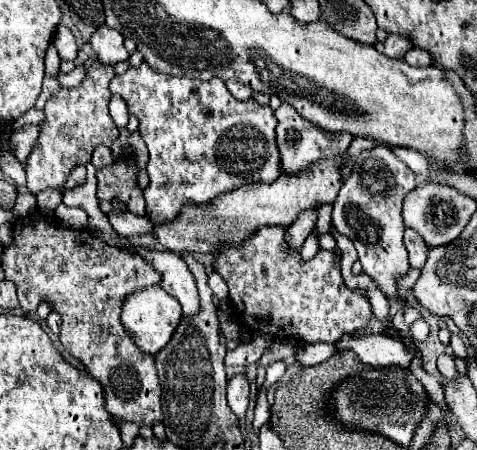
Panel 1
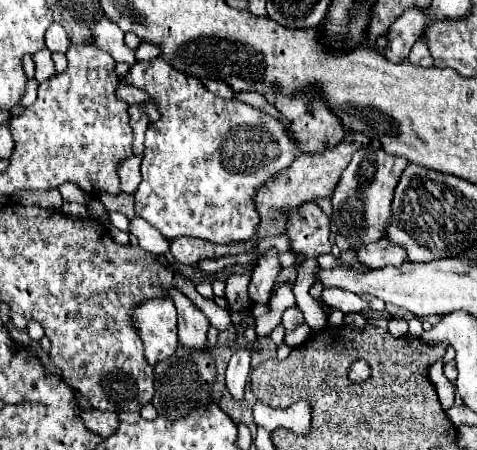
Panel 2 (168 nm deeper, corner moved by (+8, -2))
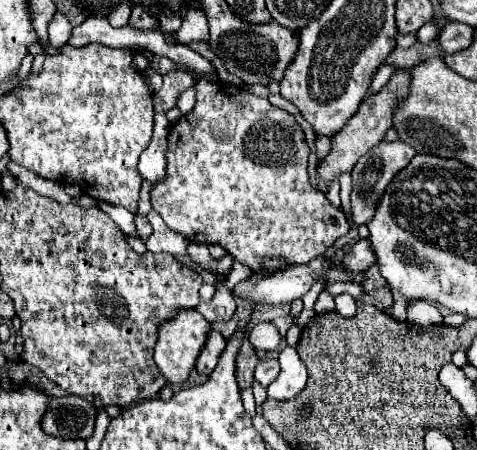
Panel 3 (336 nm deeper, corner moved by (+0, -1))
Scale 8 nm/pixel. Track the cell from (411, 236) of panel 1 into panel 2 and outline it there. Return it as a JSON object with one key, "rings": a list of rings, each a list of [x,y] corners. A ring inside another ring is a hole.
{"rings":[[[380,238],[364,248],[354,248],[356,258],[366,268],[384,268],[384,266],[400,266],[406,260],[406,252],[400,246],[394,246],[386,238]]]}

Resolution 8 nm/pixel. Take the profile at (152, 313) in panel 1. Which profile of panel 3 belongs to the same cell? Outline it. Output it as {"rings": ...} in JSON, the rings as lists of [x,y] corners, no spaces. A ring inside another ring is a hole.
{"rings":[[[182,309],[176,313],[176,317],[168,319],[164,325],[160,325],[158,341],[154,347],[154,363],[168,381],[180,383],[180,381],[188,379],[188,373],[196,365],[196,357],[206,341],[208,331],[210,331],[210,323],[196,309]]]}

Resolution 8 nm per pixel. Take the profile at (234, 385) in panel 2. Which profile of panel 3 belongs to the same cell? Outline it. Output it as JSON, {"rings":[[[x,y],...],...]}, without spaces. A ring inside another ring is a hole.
{"rings":[[[258,323],[248,333],[248,339],[250,339],[254,351],[260,351],[260,349],[262,351],[276,351],[282,341],[282,335],[278,329],[266,329],[266,323]]]}

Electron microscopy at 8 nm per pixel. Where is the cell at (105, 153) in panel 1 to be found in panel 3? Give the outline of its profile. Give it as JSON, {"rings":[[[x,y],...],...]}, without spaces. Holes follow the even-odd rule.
{"rings":[[[166,115],[154,117],[154,133],[152,133],[152,141],[150,145],[142,151],[140,161],[138,161],[138,171],[142,175],[142,179],[156,183],[160,179],[164,179],[164,169],[166,169],[166,137],[168,137],[168,127],[170,121],[166,119]]]}

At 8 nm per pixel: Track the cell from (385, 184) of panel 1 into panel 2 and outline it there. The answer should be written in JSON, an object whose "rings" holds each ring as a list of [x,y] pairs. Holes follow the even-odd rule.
{"rings":[[[364,148],[358,150],[348,168],[342,172],[342,178],[334,190],[332,206],[334,206],[334,224],[342,236],[350,242],[352,248],[366,246],[368,242],[376,242],[386,236],[386,226],[390,222],[390,204],[394,196],[394,188],[408,160],[400,156],[390,156],[382,148]]]}

